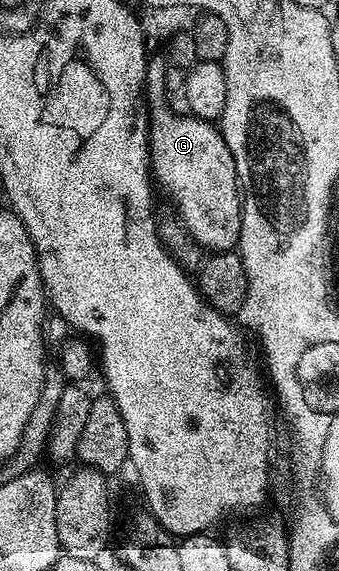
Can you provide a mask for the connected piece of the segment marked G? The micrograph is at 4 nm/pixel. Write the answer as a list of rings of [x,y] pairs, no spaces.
[[[152,56],[145,73],[145,95],[148,106],[152,109],[149,123],[149,160],[151,177],[156,188],[161,189],[177,204],[177,213],[189,233],[209,251],[229,251],[236,246],[241,237],[241,187],[235,171],[235,159],[231,155],[231,147],[223,139],[220,128],[210,122],[201,121],[192,115],[180,117],[169,109],[162,109],[167,103],[167,71],[168,62],[161,56]]]

